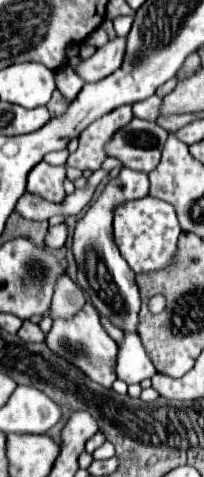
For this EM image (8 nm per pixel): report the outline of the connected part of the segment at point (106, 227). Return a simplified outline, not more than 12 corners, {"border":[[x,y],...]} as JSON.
{"border":[[122,168],[76,224],[78,284],[96,310],[138,332],[140,292],[112,236],[112,210],[148,196]]}

